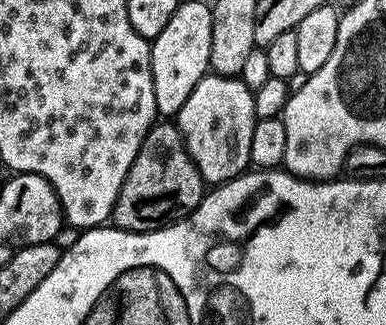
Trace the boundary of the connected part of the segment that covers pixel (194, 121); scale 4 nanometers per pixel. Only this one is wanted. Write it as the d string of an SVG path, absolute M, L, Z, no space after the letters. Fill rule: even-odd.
M207 74L177 111L175 123L206 185L226 184L250 167L251 130L258 122L253 93L254 89L236 76Z

